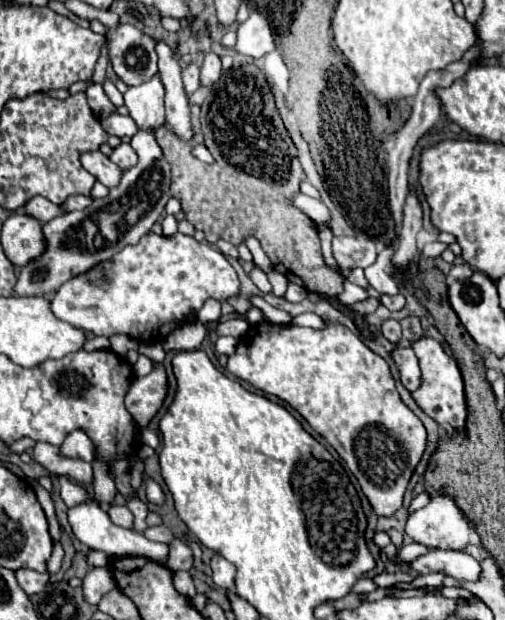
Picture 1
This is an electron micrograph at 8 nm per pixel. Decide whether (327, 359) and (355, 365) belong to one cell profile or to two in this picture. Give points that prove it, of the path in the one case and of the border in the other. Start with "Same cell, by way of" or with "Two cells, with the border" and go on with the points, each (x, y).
Same cell, by way of (341, 359)

